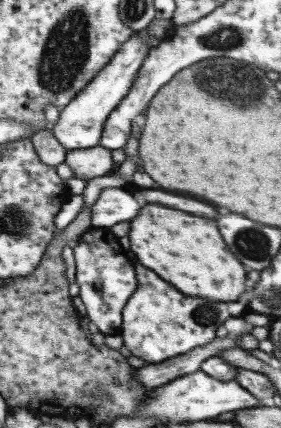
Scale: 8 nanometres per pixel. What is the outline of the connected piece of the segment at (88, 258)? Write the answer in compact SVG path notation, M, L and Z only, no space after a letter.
M91 226L78 237L77 245L72 249L74 281L86 309L85 317L104 335L119 333L123 306L135 289L134 265L124 256L125 251L117 240L109 228Z

